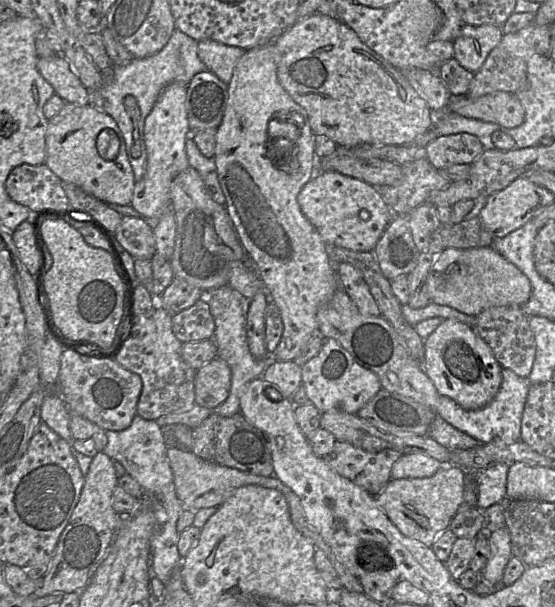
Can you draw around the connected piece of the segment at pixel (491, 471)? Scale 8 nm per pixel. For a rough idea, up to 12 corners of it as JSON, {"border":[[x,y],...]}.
{"border":[[506,463],[468,472],[484,511],[507,498]]}

